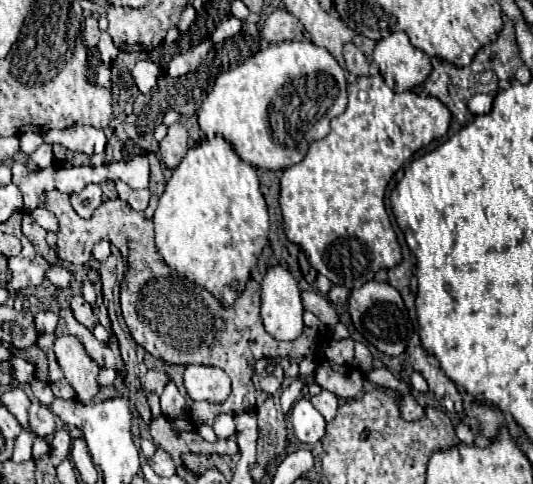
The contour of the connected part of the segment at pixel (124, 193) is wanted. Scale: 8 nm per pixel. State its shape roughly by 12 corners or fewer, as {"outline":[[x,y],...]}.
{"outline":[[115,181],[119,199],[135,211],[149,203],[149,189],[131,189],[123,181]]}

